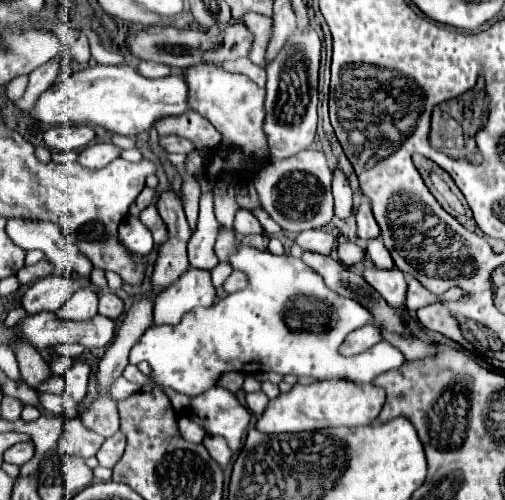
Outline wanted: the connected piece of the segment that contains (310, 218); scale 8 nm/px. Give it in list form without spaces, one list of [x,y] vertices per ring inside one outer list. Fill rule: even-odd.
[[[304,151],[288,161],[274,161],[266,165],[254,179],[256,191],[260,195],[262,209],[290,233],[300,233],[304,229],[320,229],[334,217],[332,201],[332,169],[328,167],[326,155],[322,151]]]

